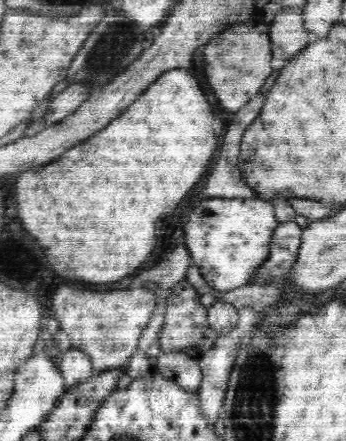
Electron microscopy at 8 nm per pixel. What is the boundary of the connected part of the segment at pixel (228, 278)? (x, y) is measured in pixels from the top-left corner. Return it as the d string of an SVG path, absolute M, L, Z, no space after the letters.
M206 198L186 214L186 247L204 280L221 292L244 286L270 258L270 244L279 222L274 204L261 198Z

